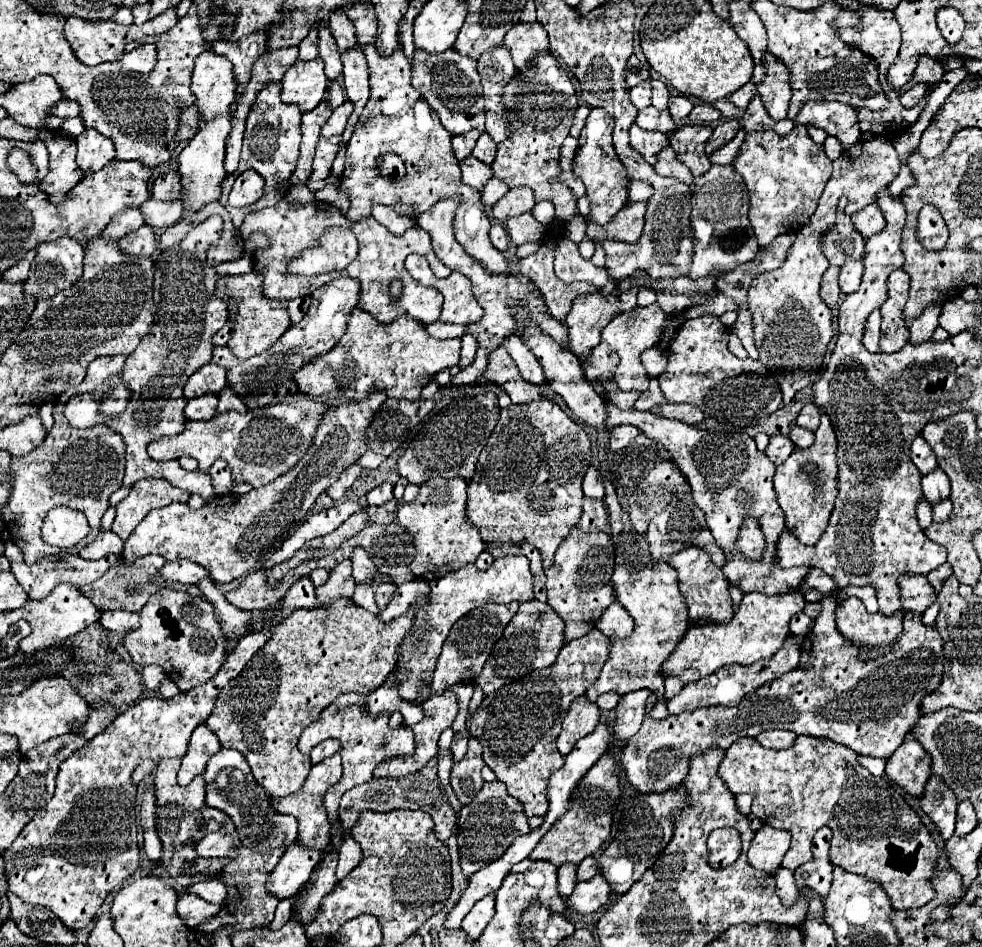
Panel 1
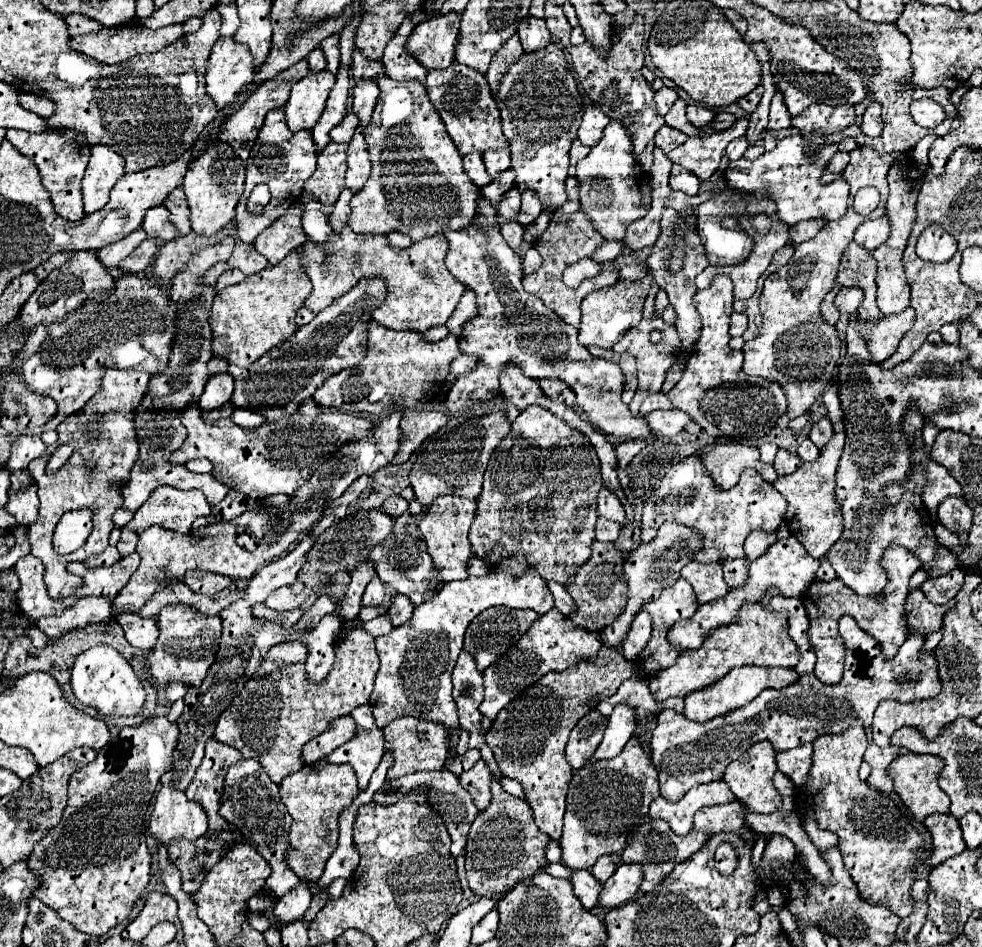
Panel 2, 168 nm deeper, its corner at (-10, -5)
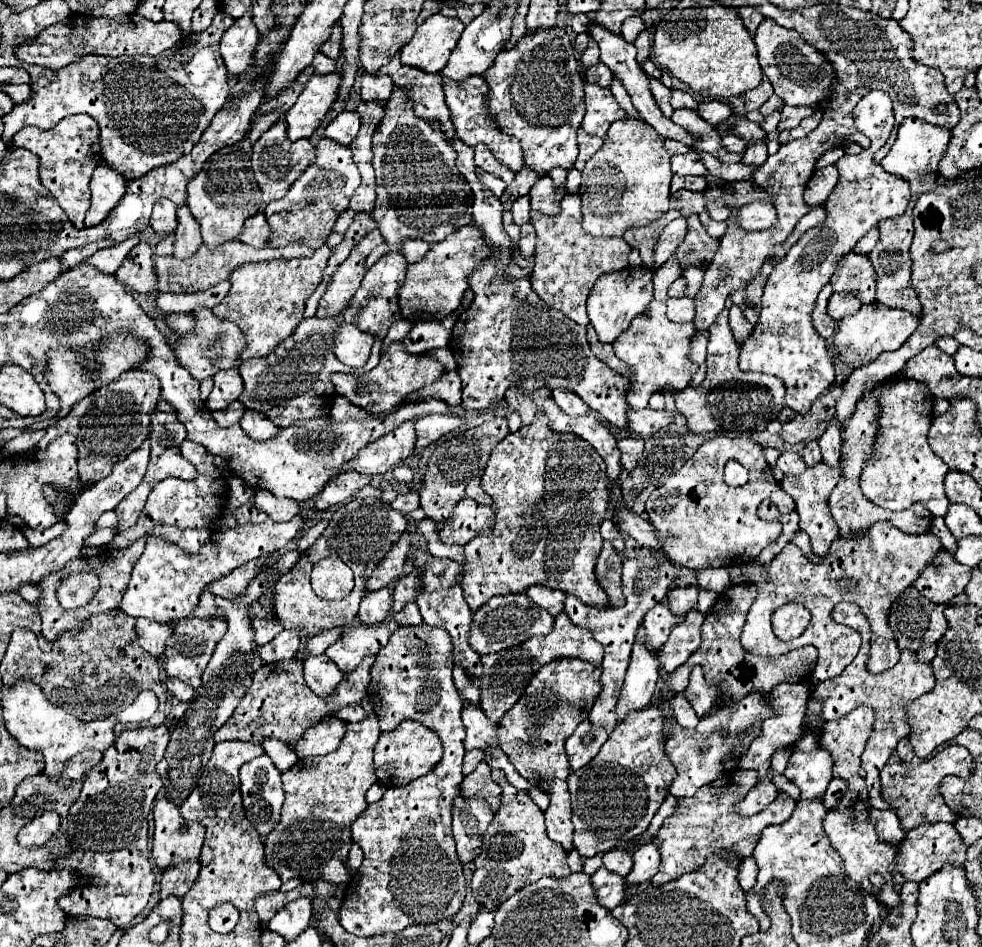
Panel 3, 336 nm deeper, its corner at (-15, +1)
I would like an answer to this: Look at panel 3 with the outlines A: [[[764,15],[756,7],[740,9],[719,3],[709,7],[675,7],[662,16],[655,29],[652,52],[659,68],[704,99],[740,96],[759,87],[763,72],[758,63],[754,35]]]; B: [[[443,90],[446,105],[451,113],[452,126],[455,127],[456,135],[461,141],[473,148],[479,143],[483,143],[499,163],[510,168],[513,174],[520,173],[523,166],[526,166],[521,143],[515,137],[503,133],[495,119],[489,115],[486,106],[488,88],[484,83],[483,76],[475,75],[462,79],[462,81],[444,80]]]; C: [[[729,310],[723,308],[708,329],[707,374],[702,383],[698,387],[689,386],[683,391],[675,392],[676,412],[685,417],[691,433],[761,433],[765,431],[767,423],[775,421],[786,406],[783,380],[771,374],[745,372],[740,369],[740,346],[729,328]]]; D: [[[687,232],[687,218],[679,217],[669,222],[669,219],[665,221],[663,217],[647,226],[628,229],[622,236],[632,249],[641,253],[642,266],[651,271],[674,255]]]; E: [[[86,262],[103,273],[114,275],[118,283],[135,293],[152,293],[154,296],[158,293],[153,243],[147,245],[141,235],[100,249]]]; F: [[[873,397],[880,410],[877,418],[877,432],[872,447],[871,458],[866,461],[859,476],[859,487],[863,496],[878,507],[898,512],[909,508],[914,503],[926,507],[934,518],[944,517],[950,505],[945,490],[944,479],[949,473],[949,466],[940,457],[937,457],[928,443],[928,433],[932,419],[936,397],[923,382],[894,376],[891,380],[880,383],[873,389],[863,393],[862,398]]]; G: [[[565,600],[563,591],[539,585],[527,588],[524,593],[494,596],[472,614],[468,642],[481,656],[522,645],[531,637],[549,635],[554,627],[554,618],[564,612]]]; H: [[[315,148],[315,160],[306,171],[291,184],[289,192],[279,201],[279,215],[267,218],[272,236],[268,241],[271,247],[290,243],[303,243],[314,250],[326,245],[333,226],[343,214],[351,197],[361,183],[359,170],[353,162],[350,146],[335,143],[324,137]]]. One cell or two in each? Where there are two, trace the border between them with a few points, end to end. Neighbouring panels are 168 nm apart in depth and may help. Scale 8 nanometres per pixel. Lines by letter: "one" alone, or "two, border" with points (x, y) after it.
A: two, border (738, 9), (737, 12), (743, 25), (753, 36)
B: one
C: one
D: two, border (670, 222), (662, 229), (654, 247), (652, 253), (654, 268)
E: two, border (142, 240), (124, 257), (114, 274)
F: one
G: two, border (524, 593), (542, 606), (553, 618)
H: one

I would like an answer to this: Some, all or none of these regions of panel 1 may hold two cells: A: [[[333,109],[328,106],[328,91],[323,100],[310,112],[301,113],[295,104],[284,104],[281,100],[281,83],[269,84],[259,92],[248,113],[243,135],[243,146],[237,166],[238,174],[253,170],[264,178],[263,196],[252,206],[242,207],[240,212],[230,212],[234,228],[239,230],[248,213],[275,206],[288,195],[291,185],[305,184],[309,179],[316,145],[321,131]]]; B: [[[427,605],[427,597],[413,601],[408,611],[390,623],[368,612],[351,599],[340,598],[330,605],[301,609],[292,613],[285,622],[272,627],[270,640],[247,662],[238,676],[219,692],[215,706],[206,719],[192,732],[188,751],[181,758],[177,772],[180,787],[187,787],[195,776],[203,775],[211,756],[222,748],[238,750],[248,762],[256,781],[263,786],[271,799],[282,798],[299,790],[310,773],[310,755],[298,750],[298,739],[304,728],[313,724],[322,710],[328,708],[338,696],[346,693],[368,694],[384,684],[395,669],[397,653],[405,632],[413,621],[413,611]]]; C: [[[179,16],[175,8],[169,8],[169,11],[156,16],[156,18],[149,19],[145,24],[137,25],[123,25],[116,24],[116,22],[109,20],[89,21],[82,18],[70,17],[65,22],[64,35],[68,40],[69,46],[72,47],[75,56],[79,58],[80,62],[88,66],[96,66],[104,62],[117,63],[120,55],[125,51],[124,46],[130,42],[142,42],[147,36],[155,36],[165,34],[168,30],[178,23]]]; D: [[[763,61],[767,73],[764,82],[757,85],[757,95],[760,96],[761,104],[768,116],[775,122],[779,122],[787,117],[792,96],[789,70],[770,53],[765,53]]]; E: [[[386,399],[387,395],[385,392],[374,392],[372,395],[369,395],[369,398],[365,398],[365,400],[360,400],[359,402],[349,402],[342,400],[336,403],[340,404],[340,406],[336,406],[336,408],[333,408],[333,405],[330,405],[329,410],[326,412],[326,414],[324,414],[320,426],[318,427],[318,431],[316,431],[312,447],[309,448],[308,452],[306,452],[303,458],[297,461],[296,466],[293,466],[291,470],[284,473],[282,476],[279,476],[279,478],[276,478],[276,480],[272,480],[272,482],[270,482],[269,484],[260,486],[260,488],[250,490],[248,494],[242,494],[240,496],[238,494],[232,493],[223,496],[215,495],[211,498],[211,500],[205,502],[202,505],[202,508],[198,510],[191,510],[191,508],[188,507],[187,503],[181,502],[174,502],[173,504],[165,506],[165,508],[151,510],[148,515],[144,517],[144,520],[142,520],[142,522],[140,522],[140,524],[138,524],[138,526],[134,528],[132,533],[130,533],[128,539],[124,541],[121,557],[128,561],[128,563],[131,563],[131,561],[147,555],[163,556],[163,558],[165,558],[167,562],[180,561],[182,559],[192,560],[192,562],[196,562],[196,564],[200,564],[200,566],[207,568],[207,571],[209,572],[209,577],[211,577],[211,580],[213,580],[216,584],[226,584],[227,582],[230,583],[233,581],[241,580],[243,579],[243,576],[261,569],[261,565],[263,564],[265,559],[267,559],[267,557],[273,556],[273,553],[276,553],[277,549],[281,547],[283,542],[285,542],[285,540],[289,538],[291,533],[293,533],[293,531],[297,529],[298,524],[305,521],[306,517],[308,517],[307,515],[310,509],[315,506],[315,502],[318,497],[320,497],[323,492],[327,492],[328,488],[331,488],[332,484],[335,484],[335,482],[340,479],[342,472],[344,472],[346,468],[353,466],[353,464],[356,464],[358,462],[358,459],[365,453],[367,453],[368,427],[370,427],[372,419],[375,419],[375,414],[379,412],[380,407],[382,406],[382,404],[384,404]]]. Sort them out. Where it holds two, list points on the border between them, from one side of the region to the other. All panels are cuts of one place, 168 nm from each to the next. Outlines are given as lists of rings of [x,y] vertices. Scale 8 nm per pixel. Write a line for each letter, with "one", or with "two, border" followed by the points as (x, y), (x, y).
A: two, border (302, 113), (300, 117), (301, 139), (298, 156), (295, 168), (289, 177), (291, 184)
B: two, border (205, 723), (217, 737), (222, 747)
C: one
D: one
E: one

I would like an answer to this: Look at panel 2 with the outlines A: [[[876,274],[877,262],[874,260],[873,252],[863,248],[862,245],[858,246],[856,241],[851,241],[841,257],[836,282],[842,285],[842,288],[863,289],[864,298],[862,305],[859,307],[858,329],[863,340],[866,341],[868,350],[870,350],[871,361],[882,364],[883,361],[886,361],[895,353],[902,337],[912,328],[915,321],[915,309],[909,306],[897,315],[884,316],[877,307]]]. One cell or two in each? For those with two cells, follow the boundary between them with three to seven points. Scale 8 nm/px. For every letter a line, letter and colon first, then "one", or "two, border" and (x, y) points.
A: two, border (885, 316), (870, 325), (866, 325), (861, 320), (859, 321)

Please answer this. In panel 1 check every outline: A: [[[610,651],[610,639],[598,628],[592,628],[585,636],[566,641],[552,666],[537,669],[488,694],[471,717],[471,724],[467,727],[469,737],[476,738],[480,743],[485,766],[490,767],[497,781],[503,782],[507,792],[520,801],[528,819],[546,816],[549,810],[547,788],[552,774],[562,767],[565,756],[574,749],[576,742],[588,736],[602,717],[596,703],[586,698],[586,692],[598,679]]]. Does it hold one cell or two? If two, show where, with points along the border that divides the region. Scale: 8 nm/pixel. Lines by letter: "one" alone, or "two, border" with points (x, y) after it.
A: two, border (585, 695), (579, 695), (569, 705), (555, 737), (556, 749), (564, 757)

